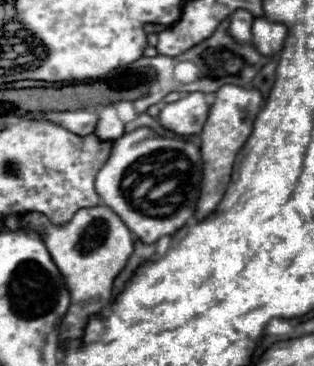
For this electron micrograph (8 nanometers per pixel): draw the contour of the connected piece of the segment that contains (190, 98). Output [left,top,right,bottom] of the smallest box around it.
[159,92,207,136]

